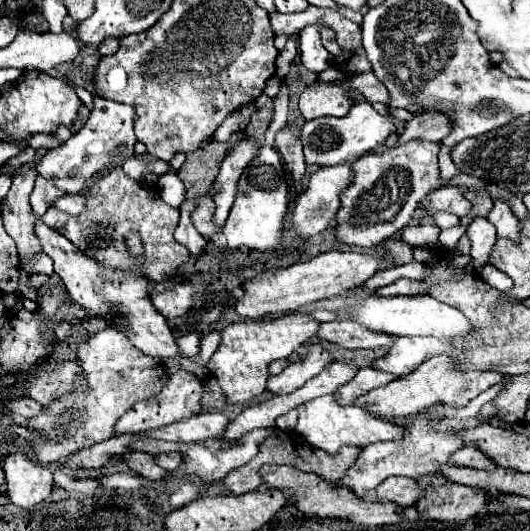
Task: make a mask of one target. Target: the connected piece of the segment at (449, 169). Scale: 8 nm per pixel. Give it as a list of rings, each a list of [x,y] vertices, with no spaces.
[[[442,146],[442,148],[440,148],[438,164],[440,164],[440,176],[442,176],[442,180],[444,180],[444,182],[446,182],[446,180],[450,180],[450,178],[454,178],[454,176],[458,174],[458,170],[456,170],[456,166],[454,166],[454,162],[452,162],[450,152],[448,152],[448,148],[446,148],[446,146]]]

